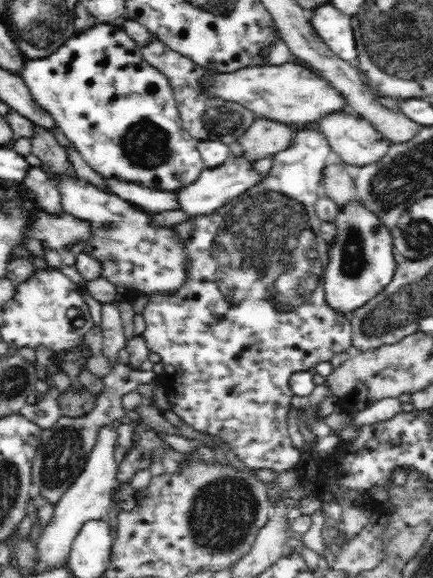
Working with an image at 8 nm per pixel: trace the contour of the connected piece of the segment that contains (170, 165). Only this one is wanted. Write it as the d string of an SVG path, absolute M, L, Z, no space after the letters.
M98 23L81 32L78 31L48 57L30 59L25 56L22 62L23 73L21 74L21 78L25 81L35 103L38 104L43 111L50 113L51 119L55 121L55 125L62 129L68 140L73 144L73 147L82 155L83 160L95 172L102 174L106 178L118 178L124 180L124 182L138 183L144 185L144 187L174 192L176 189L182 189L182 187L186 187L190 185L191 182L196 181L196 179L200 177L202 170L206 168L201 158L201 153L198 151L198 140L194 139L182 127L182 118L179 116L176 100L174 99L174 94L172 94L172 88L170 88L168 78L144 60L142 52L140 52L140 46L121 26L115 26L113 23Z

